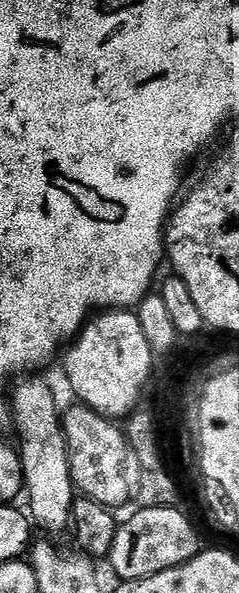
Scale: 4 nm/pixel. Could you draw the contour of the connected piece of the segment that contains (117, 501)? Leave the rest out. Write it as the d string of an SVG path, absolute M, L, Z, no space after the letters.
M76 405L67 415L63 415L63 432L66 440L66 452L69 456L70 473L72 474L75 489L85 497L88 497L109 510L116 510L116 507L124 505L134 492L133 483L130 479L134 479L141 473L142 460L136 456L132 457L128 454L129 439L126 434L116 428L113 421L105 416L92 411L83 405Z

